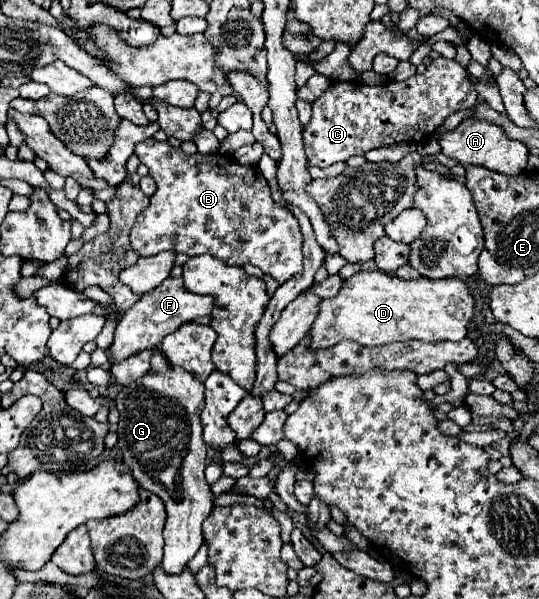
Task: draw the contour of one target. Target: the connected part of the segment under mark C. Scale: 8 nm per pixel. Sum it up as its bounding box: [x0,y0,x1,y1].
[302,59,478,167]

